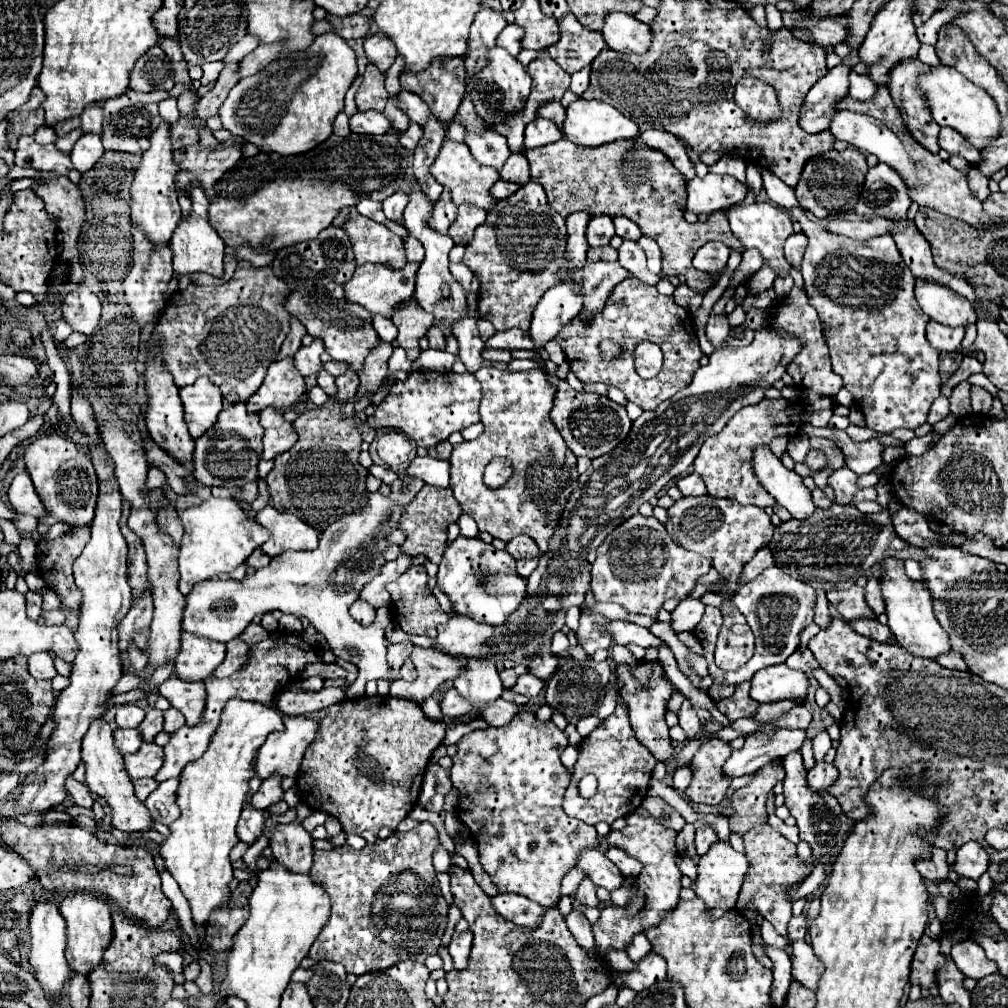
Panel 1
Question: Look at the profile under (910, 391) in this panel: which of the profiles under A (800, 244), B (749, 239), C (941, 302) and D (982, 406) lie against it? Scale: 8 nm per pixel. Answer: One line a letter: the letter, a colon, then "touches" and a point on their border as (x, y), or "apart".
A: touches (806, 247)
B: touches (788, 215)
C: touches (918, 302)
D: apart

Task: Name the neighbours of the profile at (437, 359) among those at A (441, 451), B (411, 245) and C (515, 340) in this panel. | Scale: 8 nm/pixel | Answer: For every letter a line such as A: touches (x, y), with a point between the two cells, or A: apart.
A: apart
B: apart
C: apart

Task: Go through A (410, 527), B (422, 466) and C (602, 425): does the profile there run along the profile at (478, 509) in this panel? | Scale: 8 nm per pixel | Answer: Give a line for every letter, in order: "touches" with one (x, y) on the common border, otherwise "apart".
A: touches (459, 504)
B: touches (449, 472)
C: touches (553, 421)

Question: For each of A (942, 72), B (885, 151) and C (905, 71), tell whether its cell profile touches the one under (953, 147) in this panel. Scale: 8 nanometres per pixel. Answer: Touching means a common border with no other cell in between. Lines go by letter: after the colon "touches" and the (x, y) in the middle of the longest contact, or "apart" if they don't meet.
A: touches (963, 136)
B: apart
C: touches (937, 138)

